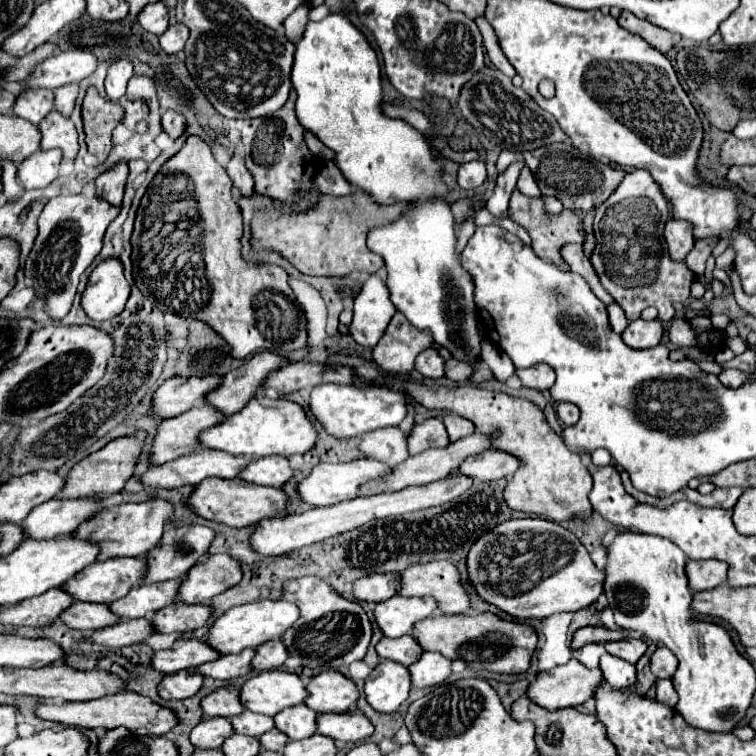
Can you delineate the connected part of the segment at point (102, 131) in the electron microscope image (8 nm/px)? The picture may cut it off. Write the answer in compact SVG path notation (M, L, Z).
M95 88L87 90L83 100L83 124L87 134L87 148L93 152L99 162L103 162L111 150L111 132L121 122L123 110L111 100L105 100L97 94Z

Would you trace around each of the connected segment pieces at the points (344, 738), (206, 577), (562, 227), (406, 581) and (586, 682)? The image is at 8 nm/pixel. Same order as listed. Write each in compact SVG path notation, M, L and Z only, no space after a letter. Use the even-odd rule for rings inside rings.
M329 712L319 714L317 732L341 742L359 742L371 736L375 726L361 712Z
M227 554L207 556L205 562L195 564L189 570L189 576L183 580L183 586L177 594L177 600L187 604L209 602L213 596L225 592L231 586L241 582L241 564L237 558Z
M519 190L513 192L511 200L509 200L509 218L517 224L521 224L523 228L529 230L531 238L533 238L533 252L539 256L539 258L545 258L545 260L551 260L553 264L561 266L563 260L559 256L559 248L565 244L565 242L583 242L583 228L581 228L581 222L577 218L577 212L573 210L563 210L559 216L549 216L543 208L543 200L541 198L529 198L529 196L523 196Z
M429 562L409 566L401 572L403 596L433 596L443 614L461 614L471 608L469 592L451 562Z
M569 660L563 666L539 672L537 680L529 684L527 696L547 710L581 706L595 696L603 680L599 668L591 670L579 660Z

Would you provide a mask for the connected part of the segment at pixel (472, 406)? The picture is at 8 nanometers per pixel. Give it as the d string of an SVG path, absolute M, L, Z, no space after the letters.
M401 382L401 386L427 408L443 406L449 412L457 412L463 418L469 418L475 424L477 432L491 434L493 430L499 430L499 438L493 442L493 448L515 454L521 460L521 468L513 474L509 486L505 488L505 502L511 510L521 510L553 522L573 518L587 520L593 514L591 502L587 498L591 490L591 474L587 472L583 460L573 454L549 428L543 412L535 404L477 386L447 388L419 382Z

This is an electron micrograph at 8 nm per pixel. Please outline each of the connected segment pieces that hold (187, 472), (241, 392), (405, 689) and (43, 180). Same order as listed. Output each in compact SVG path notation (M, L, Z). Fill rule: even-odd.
M197 450L185 454L167 464L155 466L143 474L143 482L159 488L179 488L185 484L197 486L205 478L235 478L241 466L247 466L251 458L233 458L233 454L221 454L221 450Z
M257 352L251 360L247 360L241 368L225 374L221 386L207 394L207 404L215 406L223 414L235 414L245 408L245 404L257 396L261 390L261 382L277 370L277 366L287 366L289 360L285 356L273 352Z
M383 660L365 680L367 702L377 712L395 712L409 698L409 670L393 660Z
M37 150L19 164L17 180L23 188L45 188L59 174L61 150Z

